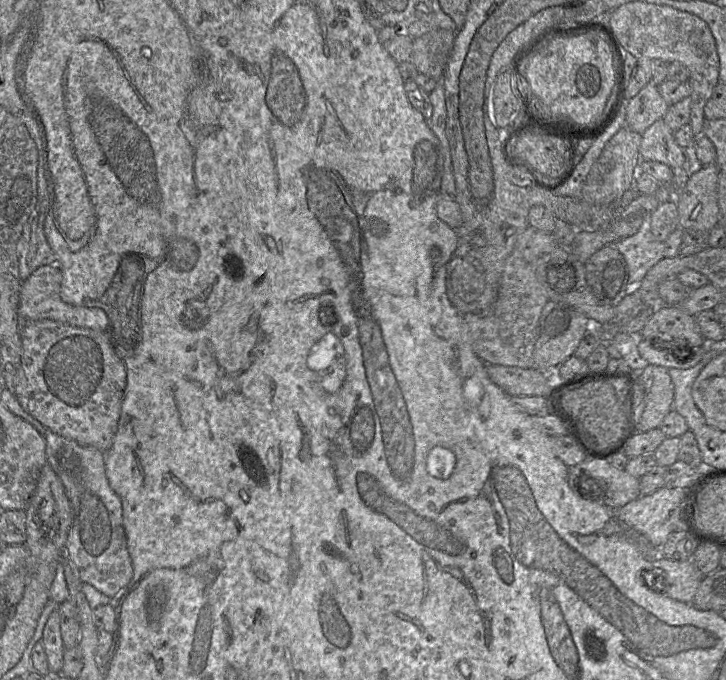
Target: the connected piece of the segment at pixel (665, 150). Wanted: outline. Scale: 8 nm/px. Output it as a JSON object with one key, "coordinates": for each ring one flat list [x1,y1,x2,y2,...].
{"coordinates":[[663,119,655,121,642,133,641,159,661,162,673,170,684,169,687,166,688,150,677,144,674,133]]}

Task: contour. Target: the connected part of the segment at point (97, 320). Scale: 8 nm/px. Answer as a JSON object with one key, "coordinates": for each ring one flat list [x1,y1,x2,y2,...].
{"coordinates":[[58,265,38,267,26,280,20,289,20,314,28,321,50,319,76,327,89,328,107,332,109,320,107,313,100,308,74,306,61,298,62,271]]}

